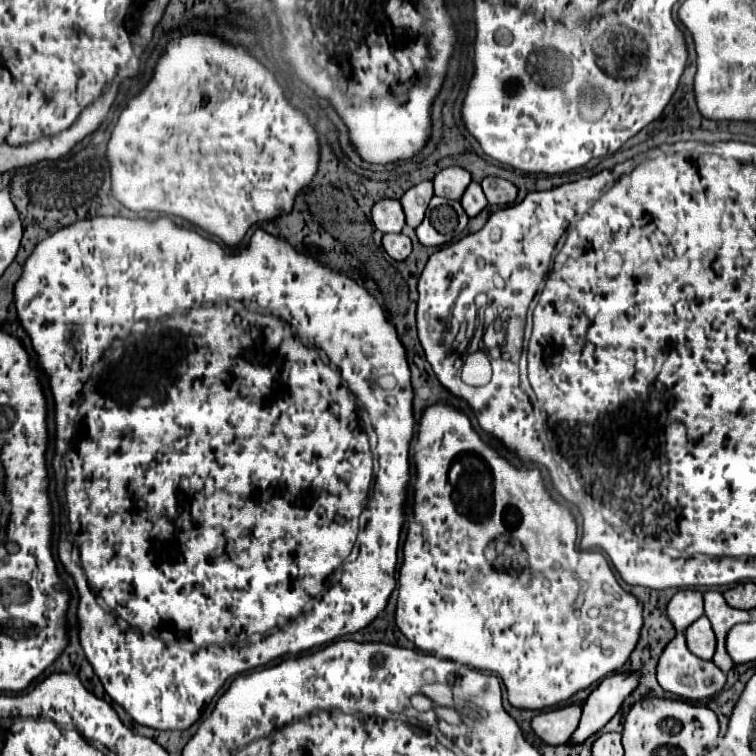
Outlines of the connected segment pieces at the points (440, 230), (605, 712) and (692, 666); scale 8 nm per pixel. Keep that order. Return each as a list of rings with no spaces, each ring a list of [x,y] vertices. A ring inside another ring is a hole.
[[[434,196],[426,210],[426,218],[416,228],[416,236],[424,246],[444,246],[454,242],[464,232],[466,224],[468,216],[460,202]]]
[[[612,674],[600,682],[596,690],[586,698],[582,706],[580,724],[574,730],[568,744],[580,744],[596,734],[622,706],[622,702],[630,696],[630,692],[638,684],[638,674]]]
[[[680,632],[672,638],[670,644],[666,644],[666,648],[658,660],[658,666],[656,666],[656,678],[658,678],[658,684],[666,692],[676,694],[678,698],[684,698],[684,700],[710,698],[710,696],[718,694],[726,682],[726,674],[720,672],[720,668],[716,668],[716,664],[706,662],[688,650],[684,634],[680,634]]]

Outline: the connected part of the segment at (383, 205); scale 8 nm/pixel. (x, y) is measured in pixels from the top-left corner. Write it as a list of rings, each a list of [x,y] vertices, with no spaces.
[[[392,198],[378,200],[372,208],[372,222],[384,234],[400,232],[404,226],[404,212],[402,212],[400,202],[392,200]]]

